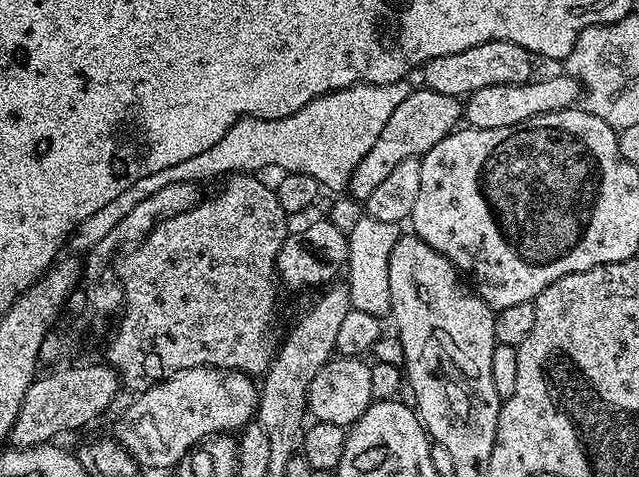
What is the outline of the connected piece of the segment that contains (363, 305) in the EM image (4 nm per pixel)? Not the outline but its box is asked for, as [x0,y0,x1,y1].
[345,214,403,317]

